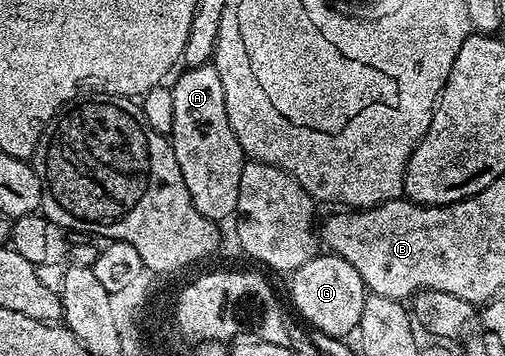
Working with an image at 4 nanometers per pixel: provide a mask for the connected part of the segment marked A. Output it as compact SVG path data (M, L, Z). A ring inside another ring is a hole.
M206 65L190 67L182 72L171 83L175 101L175 121L171 132L175 161L179 161L183 185L187 185L187 193L191 193L195 209L199 209L203 217L222 221L236 212L239 179L243 177L247 156L227 121L223 81L219 81L217 68Z

